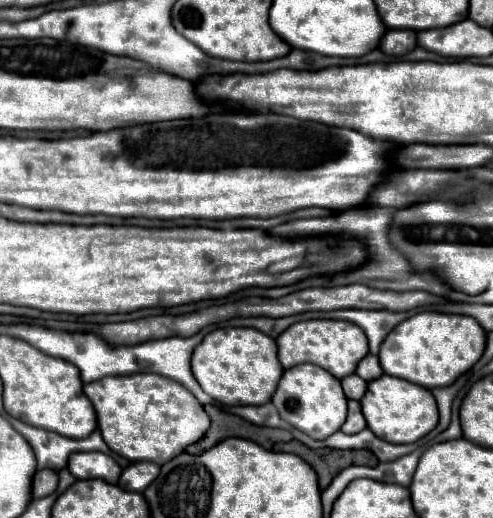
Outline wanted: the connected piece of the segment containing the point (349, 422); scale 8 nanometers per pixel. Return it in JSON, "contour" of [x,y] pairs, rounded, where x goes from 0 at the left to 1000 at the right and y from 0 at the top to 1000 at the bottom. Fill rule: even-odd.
{"contour":[[[706,772],[706,807],[702,807],[702,815],[694,819],[694,834],[702,834],[702,838],[722,838],[722,834],[730,834],[730,830],[738,830],[742,826],[742,811],[738,811],[738,803],[734,803],[734,792],[730,792],[730,776],[722,776],[722,772]]]}

